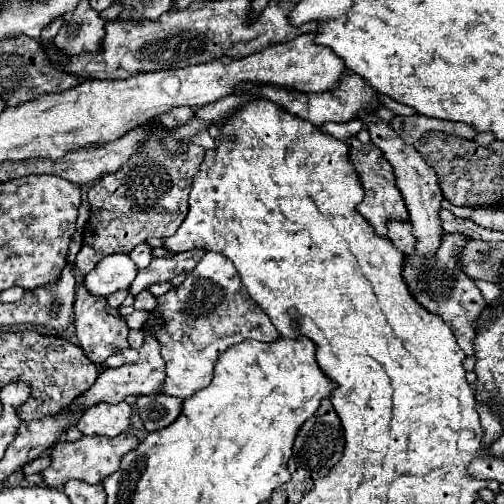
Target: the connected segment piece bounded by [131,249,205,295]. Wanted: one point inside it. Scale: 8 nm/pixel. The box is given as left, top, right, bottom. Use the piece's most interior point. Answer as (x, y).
(165, 269)

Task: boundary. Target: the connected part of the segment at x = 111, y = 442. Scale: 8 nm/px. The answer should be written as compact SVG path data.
M121 433L117 437L81 437L77 441L59 441L51 447L51 465L41 473L43 483L47 487L63 487L71 479L81 479L91 485L101 483L105 475L111 475L119 469L121 457L137 445L139 439L129 433Z

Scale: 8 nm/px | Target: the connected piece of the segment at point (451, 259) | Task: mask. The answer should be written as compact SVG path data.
M391 219L387 223L387 229L389 229L391 243L405 257L405 261L403 261L403 279L405 279L413 299L421 307L425 307L429 313L439 315L451 327L451 331L457 337L457 343L463 349L463 353L473 355L473 339L475 339L473 321L477 319L477 313L481 313L481 309L485 309L487 303L481 297L475 281L459 265L461 251L467 245L467 241L471 241L471 237L465 235L465 233L445 233L445 235L441 235L441 245L439 245L435 257L419 257L419 255L413 253L417 239L413 235L411 221Z

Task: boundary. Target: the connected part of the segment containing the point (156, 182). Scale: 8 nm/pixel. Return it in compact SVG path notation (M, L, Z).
M151 137L141 147L141 155L133 157L117 173L101 177L89 189L91 217L83 231L83 247L77 253L75 267L87 275L103 257L113 253L131 253L149 237L165 239L173 235L187 217L187 199L193 175L199 171L205 151L197 145L185 145L185 153L169 157L163 141Z

